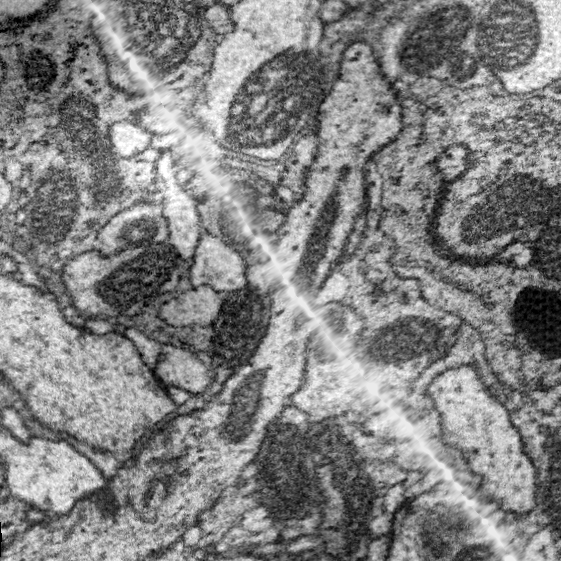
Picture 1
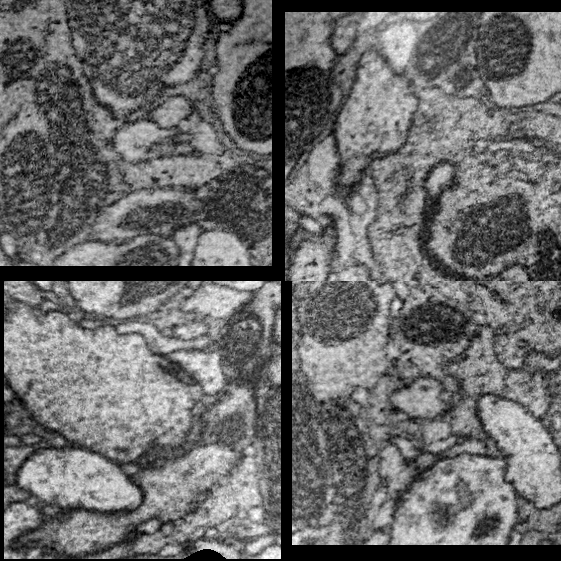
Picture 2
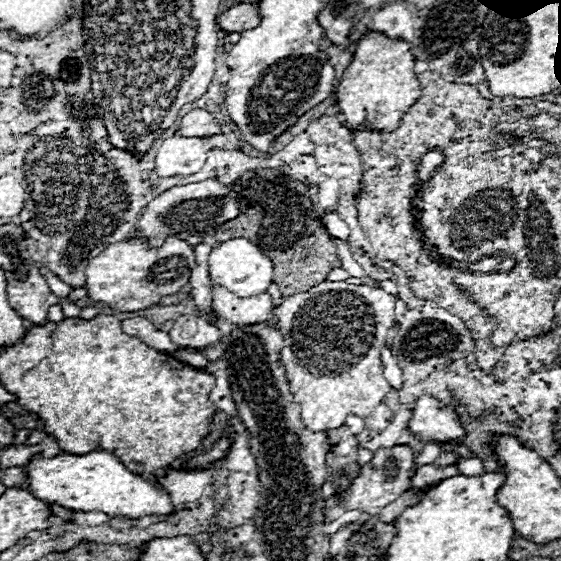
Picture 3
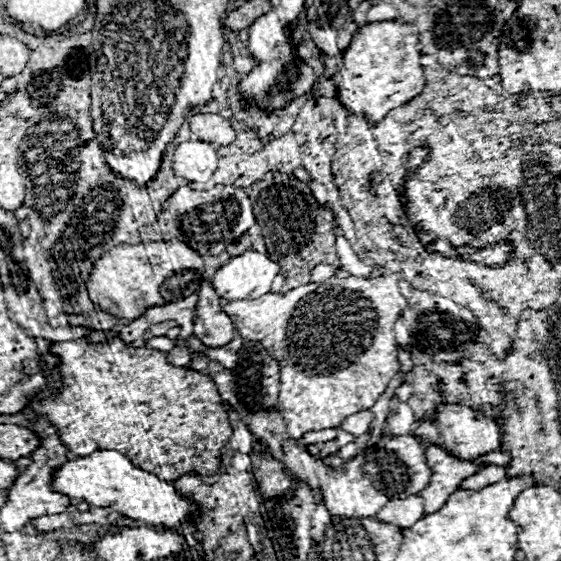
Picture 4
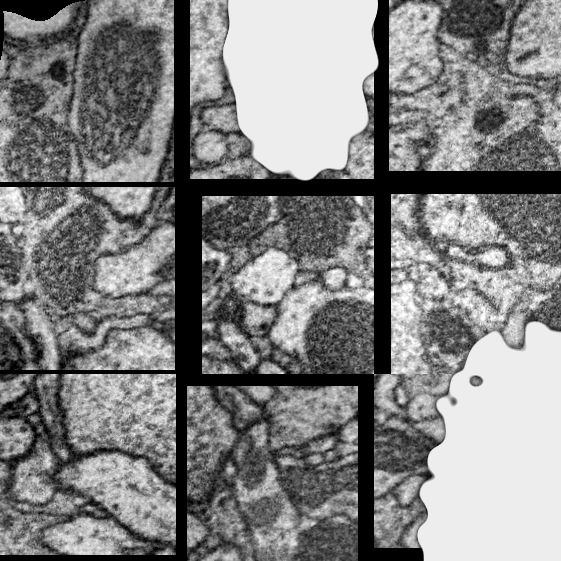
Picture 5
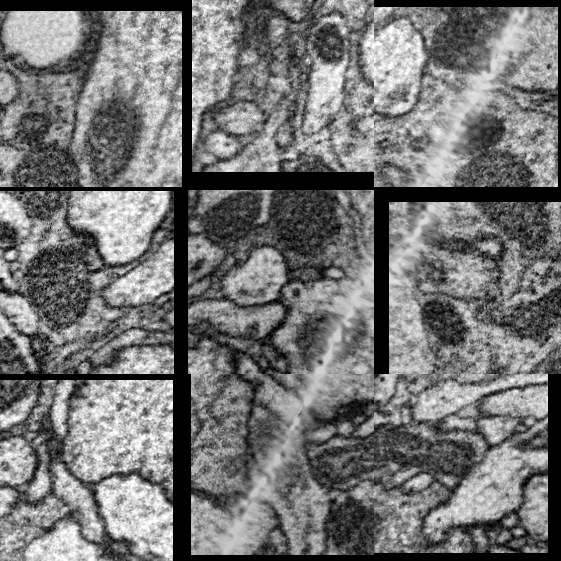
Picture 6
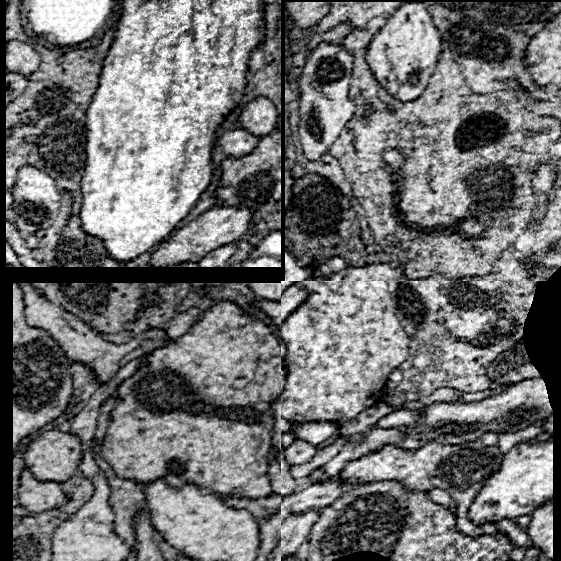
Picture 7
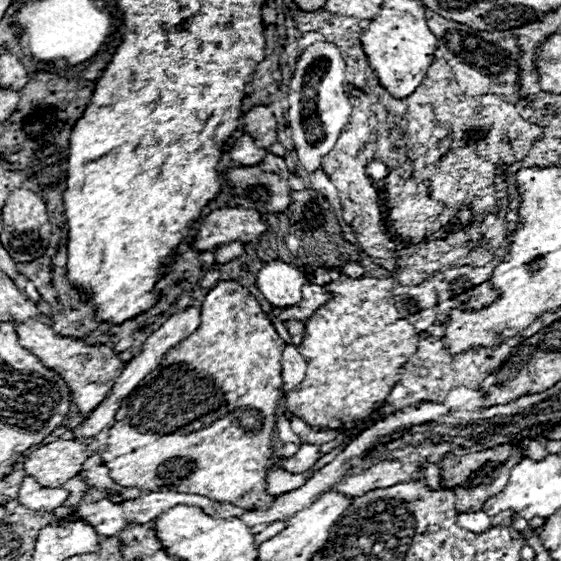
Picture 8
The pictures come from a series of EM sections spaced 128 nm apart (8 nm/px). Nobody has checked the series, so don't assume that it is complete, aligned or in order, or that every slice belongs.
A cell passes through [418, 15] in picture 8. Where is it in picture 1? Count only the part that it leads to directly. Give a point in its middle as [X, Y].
[166, 489]

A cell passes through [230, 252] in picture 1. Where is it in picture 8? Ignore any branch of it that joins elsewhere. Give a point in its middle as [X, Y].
[280, 285]

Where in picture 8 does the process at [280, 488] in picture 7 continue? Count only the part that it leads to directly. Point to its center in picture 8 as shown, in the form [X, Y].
[280, 481]

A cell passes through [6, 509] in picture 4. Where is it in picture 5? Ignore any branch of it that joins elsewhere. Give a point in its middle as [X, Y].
[31, 477]

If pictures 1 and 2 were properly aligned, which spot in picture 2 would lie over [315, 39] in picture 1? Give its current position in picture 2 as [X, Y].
[331, 56]

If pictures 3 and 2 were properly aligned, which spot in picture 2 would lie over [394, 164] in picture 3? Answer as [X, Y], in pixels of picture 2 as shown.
[394, 181]

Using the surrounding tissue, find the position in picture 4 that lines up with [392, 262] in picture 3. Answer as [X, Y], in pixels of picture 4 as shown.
[389, 258]

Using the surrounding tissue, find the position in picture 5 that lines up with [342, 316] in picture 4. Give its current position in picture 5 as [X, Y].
[360, 329]

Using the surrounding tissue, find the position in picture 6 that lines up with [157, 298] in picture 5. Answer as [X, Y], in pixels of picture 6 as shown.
[153, 313]

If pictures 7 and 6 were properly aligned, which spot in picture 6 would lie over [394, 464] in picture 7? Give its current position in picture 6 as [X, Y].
[392, 451]

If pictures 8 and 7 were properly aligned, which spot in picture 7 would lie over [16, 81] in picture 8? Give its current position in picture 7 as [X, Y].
[31, 65]

